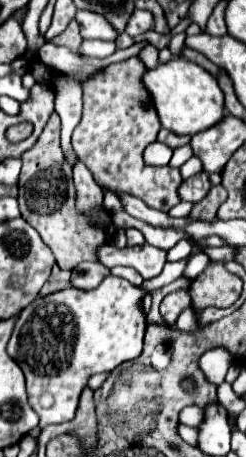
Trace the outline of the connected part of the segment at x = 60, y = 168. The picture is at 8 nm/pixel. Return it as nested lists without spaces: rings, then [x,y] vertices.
[[[53,113],[45,125],[39,141],[33,149],[21,155],[21,177],[19,177],[19,209],[21,217],[41,235],[41,239],[51,247],[55,261],[61,269],[73,269],[81,261],[97,261],[99,245],[107,243],[107,225],[111,225],[111,215],[97,207],[91,215],[83,215],[75,209],[75,185],[71,181],[71,165],[65,161],[59,145],[61,121]]]

